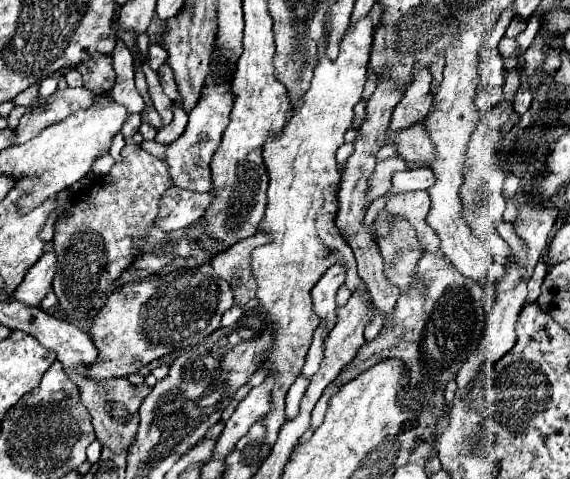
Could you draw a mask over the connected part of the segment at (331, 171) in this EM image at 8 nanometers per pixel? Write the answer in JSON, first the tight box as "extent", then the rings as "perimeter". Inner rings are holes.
{"extent":[251,18,373,446],"perimeter":[[[371,18],[349,26],[347,34],[341,40],[341,52],[337,60],[325,56],[325,48],[319,48],[319,64],[311,88],[303,96],[303,106],[293,110],[293,118],[283,128],[281,136],[271,138],[263,146],[263,160],[269,172],[269,190],[267,190],[267,210],[263,216],[263,234],[273,236],[265,246],[259,246],[251,254],[253,278],[257,282],[257,300],[269,312],[273,322],[273,344],[267,350],[265,362],[269,366],[267,376],[275,376],[271,392],[271,412],[263,416],[263,426],[267,428],[267,442],[273,446],[277,432],[285,418],[285,394],[289,386],[299,376],[311,336],[319,326],[319,316],[313,312],[311,288],[317,284],[323,270],[329,264],[347,266],[346,286],[354,292],[360,289],[367,302],[371,302],[369,293],[363,287],[363,281],[357,272],[354,254],[343,240],[341,230],[335,224],[337,218],[337,192],[335,184],[341,182],[341,172],[335,160],[335,152],[343,146],[343,136],[351,128],[355,118],[355,104],[361,100],[365,86],[365,72],[369,66],[373,40]]]}

